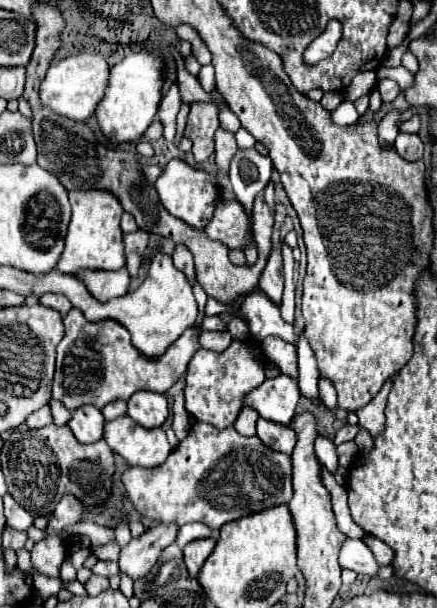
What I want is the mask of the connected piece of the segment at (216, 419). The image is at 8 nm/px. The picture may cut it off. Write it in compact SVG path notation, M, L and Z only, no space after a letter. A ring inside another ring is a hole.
M234 341L222 353L198 349L186 373L186 411L192 413L198 421L210 423L218 429L226 429L236 421L242 409L242 397L258 387L264 379L266 377L262 363L258 361L258 351L242 341Z

